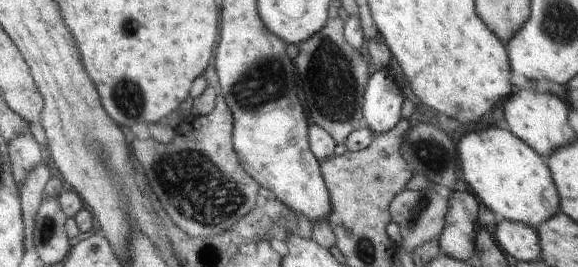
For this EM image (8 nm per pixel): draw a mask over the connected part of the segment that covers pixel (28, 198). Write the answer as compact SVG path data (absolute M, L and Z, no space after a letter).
M42 161L24 180L24 187L21 194L21 205L23 209L23 219L26 229L25 249L34 247L34 225L37 212L39 211L43 189L47 181L51 178L51 173L47 168L46 161Z

